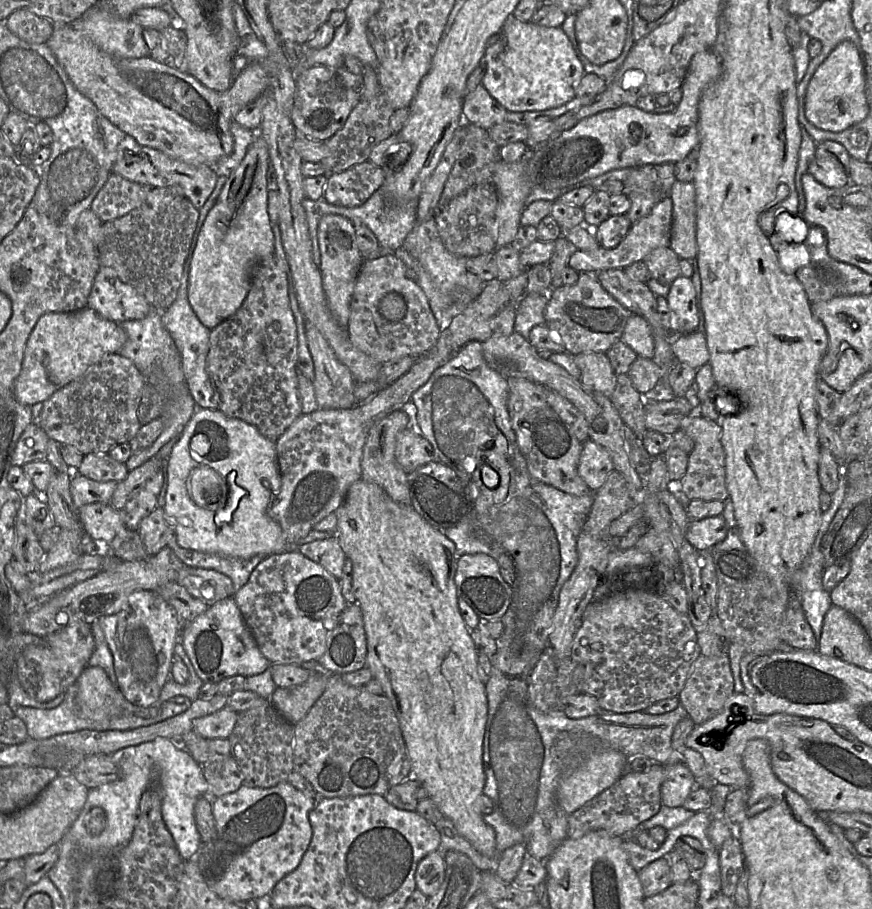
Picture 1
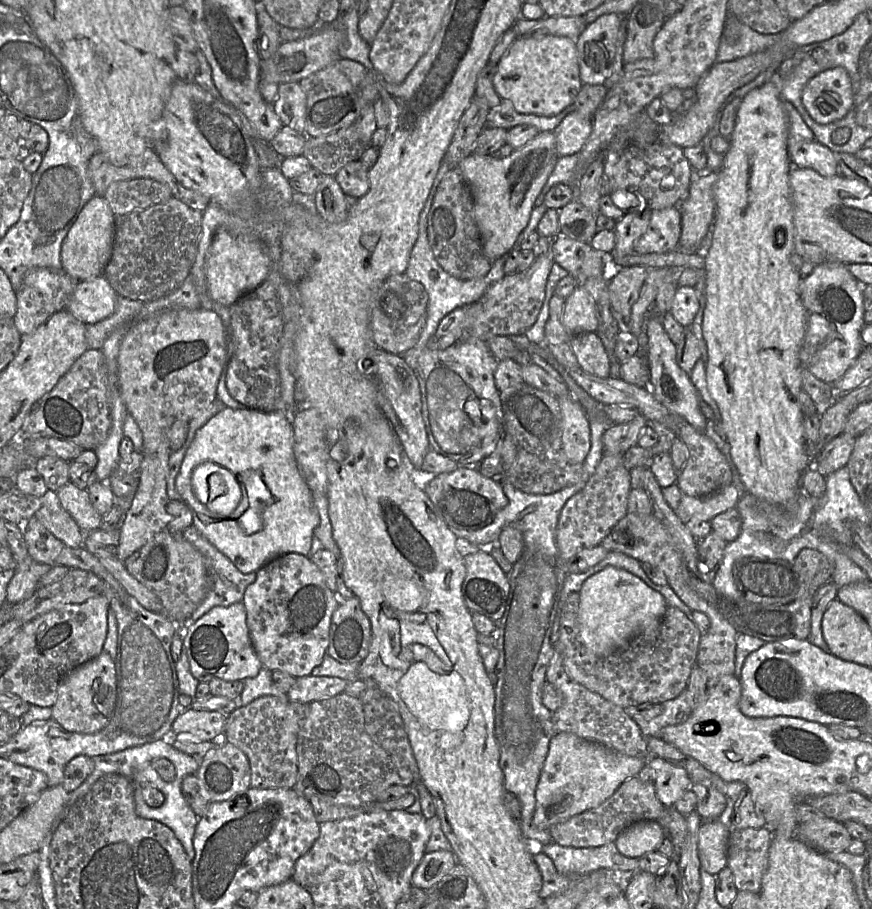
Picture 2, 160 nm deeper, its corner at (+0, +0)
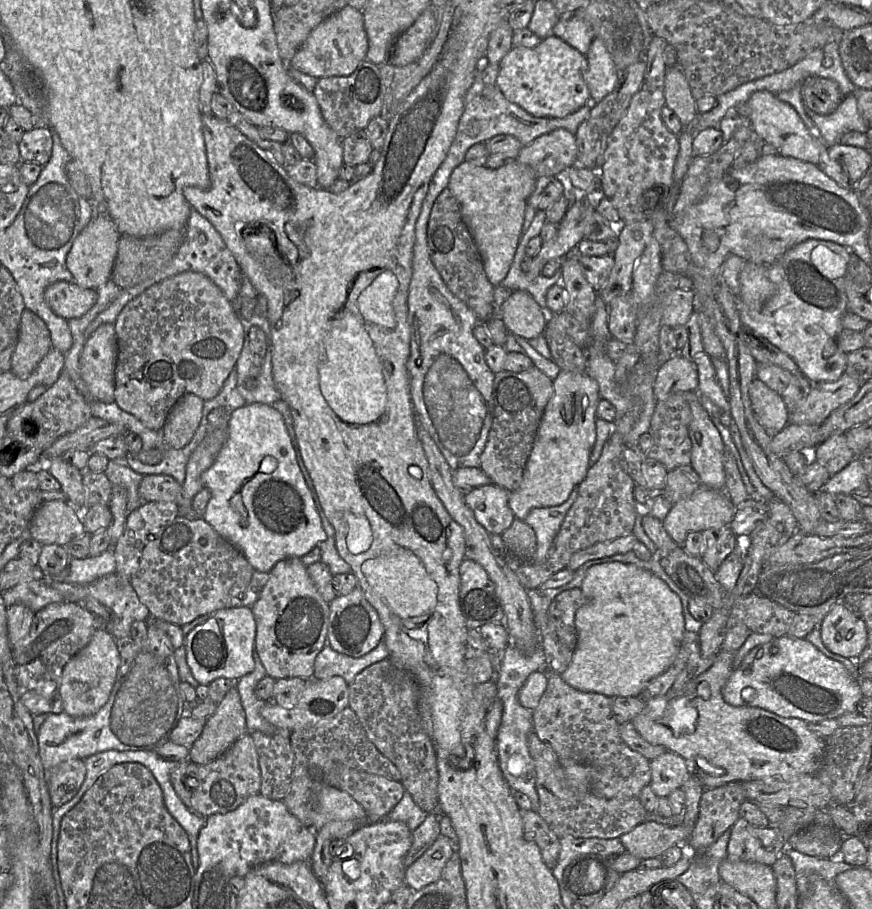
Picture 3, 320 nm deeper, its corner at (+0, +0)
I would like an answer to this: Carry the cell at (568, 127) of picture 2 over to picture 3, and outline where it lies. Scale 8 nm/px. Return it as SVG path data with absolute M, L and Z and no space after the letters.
M563 128L553 130L523 146L516 160L531 167L537 178L562 178L562 172L577 162L575 135Z

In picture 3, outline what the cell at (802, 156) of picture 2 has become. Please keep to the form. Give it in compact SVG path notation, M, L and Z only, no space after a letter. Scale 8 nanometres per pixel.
M767 90L754 92L747 104L751 110L750 123L757 138L774 147L780 156L821 165L828 145L804 125L790 104L780 100L776 94Z

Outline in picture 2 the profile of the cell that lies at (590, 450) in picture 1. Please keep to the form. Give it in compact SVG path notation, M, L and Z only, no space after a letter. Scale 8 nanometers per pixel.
M642 415L626 423L610 424L602 436L603 455L624 454L638 444L638 438L648 420Z

